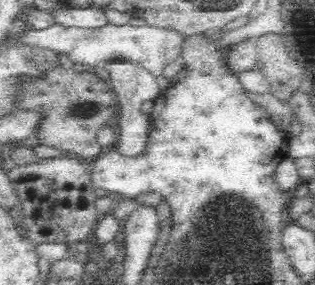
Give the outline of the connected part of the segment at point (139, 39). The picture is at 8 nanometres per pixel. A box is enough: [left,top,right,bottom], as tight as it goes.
[28,24,186,79]

